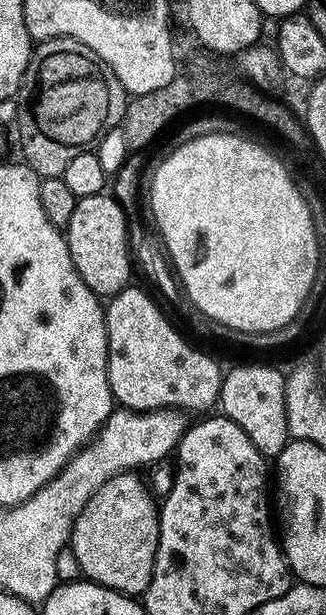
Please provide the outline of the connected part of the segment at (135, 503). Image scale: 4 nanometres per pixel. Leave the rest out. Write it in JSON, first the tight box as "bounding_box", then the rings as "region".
{"bounding_box":[70,472,160,596],"region":[[[125,472],[108,478],[72,523],[70,539],[70,548],[78,556],[80,573],[87,581],[129,596],[143,595],[150,584],[160,531],[157,499],[149,483],[138,475]]]}

